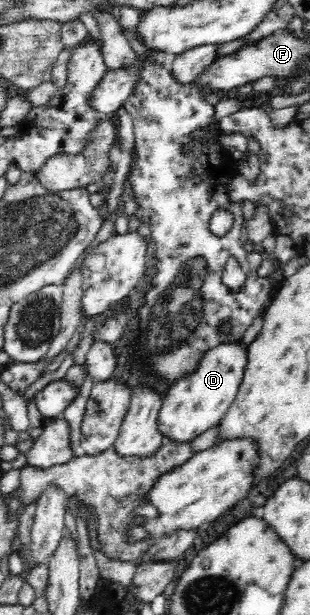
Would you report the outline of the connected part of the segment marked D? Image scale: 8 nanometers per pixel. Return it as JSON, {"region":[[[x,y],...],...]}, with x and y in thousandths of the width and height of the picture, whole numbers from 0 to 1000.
{"region":[[[777,550],[668,567],[629,600],[535,629],[513,685],[513,696],[532,711],[561,717],[610,717],[710,688],[761,647],[797,597],[800,564],[790,566]]]}

